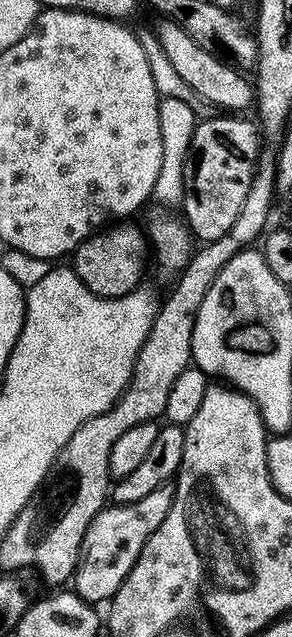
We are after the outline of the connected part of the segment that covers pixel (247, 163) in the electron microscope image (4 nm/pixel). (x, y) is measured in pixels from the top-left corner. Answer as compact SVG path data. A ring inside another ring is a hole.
M201 118L197 122L184 162L182 218L201 244L218 241L230 233L230 225L234 225L246 202L246 193L250 193L250 181L254 181L256 165L262 158L261 132L251 118L220 118L224 119Z

